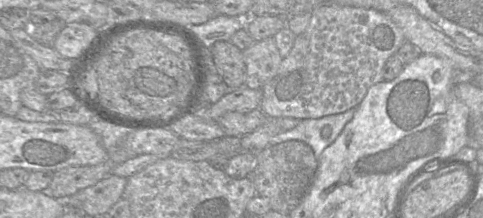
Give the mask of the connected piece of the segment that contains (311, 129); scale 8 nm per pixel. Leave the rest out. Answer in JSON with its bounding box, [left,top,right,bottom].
[268,108,355,160]

